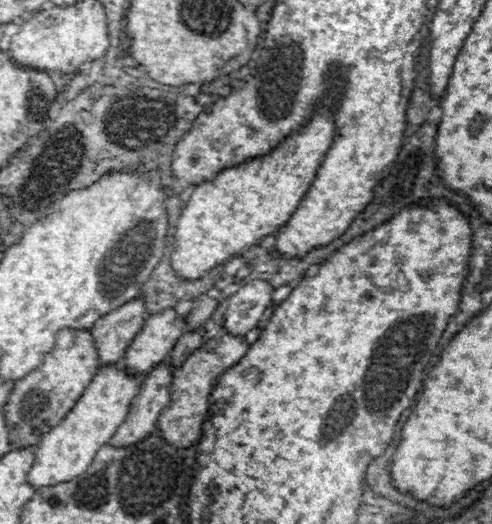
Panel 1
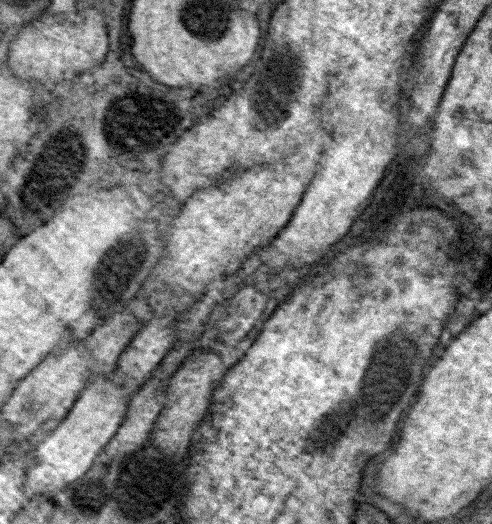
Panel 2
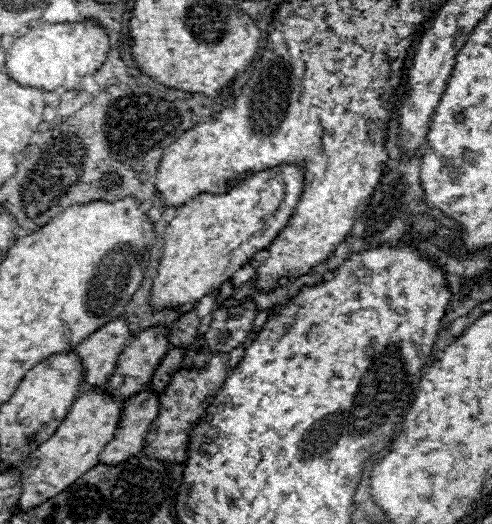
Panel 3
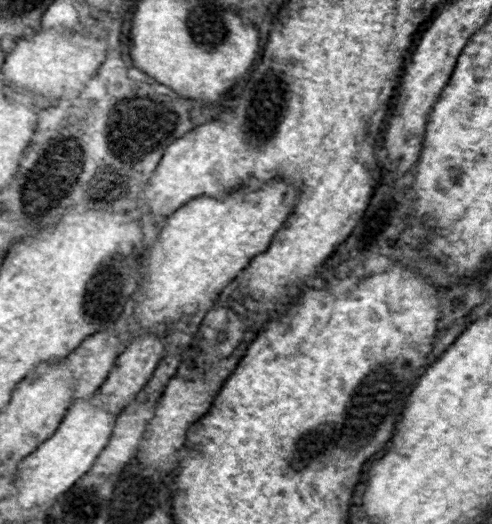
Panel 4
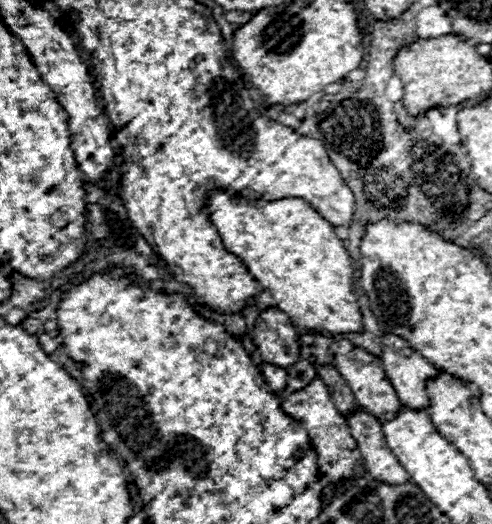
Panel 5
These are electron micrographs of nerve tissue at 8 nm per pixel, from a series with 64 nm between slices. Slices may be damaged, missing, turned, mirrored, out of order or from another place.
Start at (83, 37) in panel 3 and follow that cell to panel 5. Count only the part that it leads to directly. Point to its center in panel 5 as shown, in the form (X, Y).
(438, 73)

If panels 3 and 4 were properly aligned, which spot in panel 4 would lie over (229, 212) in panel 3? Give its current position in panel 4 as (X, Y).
(229, 212)

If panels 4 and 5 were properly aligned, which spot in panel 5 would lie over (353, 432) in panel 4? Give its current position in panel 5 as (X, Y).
(138, 432)

